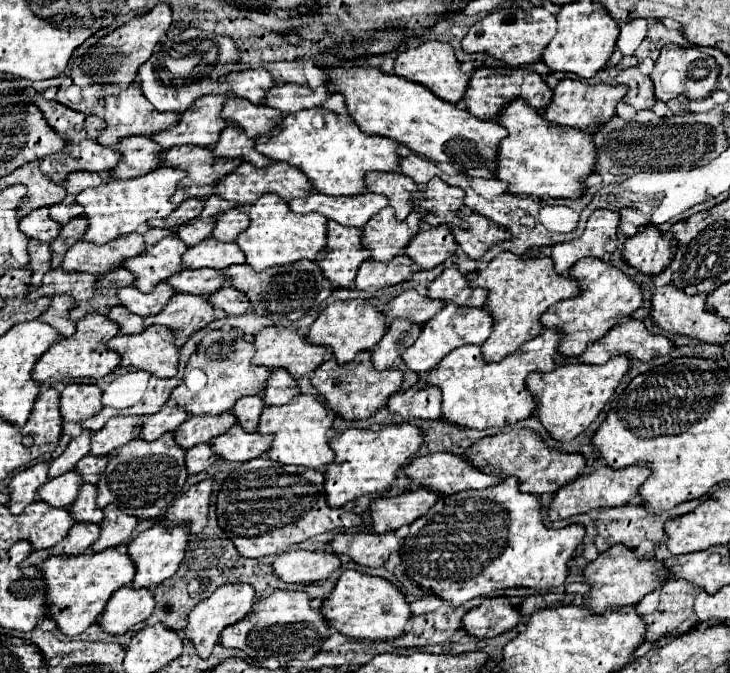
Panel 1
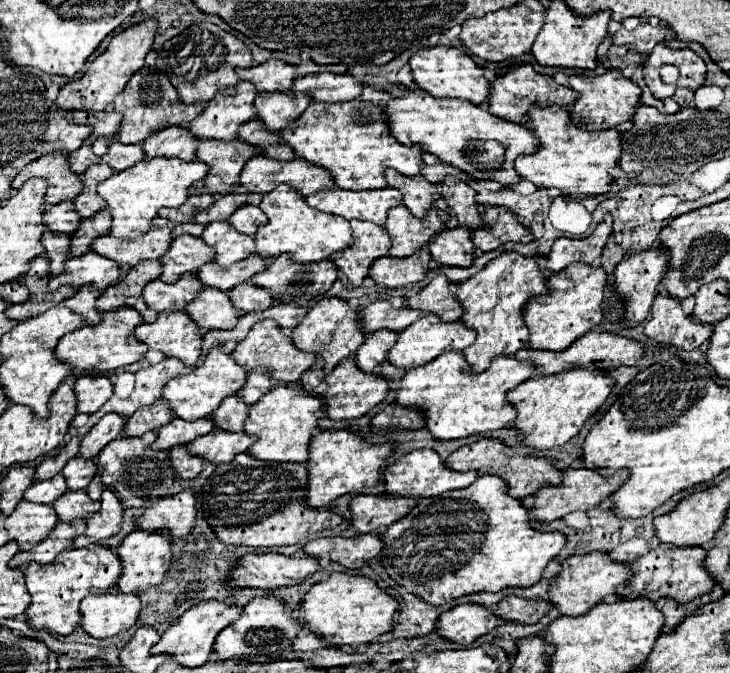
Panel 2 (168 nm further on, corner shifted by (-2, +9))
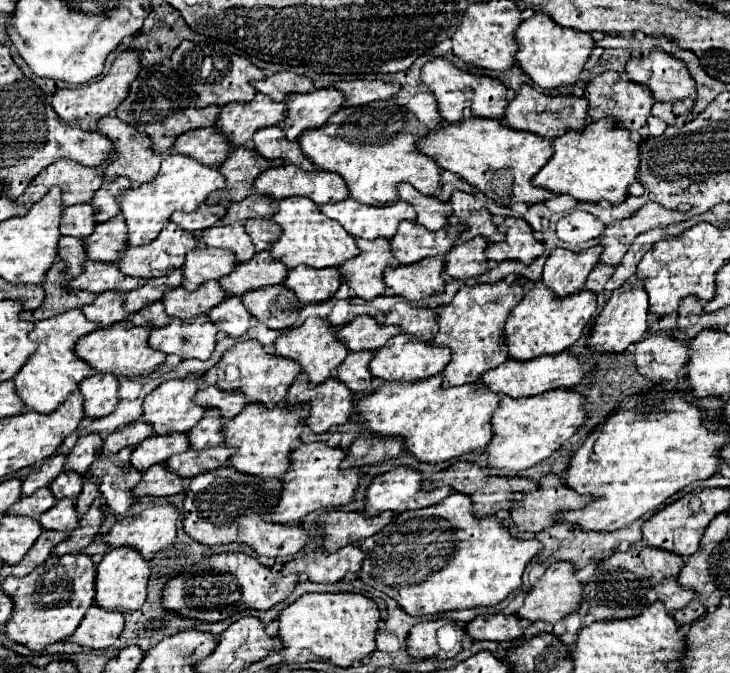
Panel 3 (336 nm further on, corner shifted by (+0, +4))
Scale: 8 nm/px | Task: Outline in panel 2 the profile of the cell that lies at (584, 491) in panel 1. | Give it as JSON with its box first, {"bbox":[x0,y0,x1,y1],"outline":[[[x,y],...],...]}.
{"bbox":[533,469,629,521],"outline":[[[565,469],[563,471],[563,481],[559,485],[545,485],[541,487],[533,497],[535,497],[535,507],[533,507],[533,517],[535,521],[555,521],[563,519],[567,513],[573,511],[589,511],[591,507],[599,505],[603,499],[607,499],[613,491],[617,491],[625,481],[627,481],[629,471],[617,471],[611,477],[601,475],[599,471],[589,471],[589,469]]]}

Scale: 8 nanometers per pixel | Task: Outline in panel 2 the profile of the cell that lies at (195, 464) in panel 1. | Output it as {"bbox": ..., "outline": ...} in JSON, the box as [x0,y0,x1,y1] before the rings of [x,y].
{"bbox":[169,447,203,479],"outline":[[[185,447],[171,449],[169,461],[179,479],[195,479],[203,467],[203,461],[199,457],[189,457],[189,453],[185,453]]]}

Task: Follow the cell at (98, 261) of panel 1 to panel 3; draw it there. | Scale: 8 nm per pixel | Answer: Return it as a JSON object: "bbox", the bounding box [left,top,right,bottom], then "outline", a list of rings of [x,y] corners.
{"bbox":[115,224,195,278],"outline":[[[167,224],[159,238],[147,246],[127,246],[121,258],[115,260],[125,276],[151,278],[163,276],[173,268],[181,268],[185,254],[195,248],[195,238],[191,232],[181,230],[175,224]]]}

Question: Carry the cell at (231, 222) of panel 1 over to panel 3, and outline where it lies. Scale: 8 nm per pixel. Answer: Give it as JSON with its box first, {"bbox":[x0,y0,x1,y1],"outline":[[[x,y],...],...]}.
{"bbox":[245,218,279,252],"outline":[[[249,218],[245,220],[245,230],[251,236],[255,250],[261,252],[265,248],[269,248],[269,242],[279,238],[279,226],[271,220],[263,220],[263,218]]]}

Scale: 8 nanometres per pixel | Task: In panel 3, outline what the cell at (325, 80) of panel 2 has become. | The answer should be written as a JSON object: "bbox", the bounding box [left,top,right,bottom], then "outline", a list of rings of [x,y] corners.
{"bbox":[333,80,399,106],"outline":[[[341,80],[341,82],[333,82],[333,88],[337,88],[339,92],[343,92],[343,106],[363,106],[369,104],[373,100],[383,100],[383,98],[391,98],[393,94],[397,94],[399,86],[397,84],[387,84],[381,80]]]}

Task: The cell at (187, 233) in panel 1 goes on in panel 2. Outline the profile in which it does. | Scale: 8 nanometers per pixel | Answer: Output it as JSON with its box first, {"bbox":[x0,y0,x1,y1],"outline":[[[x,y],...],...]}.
{"bbox":[195,193,249,223],"outline":[[[233,193],[233,195],[225,195],[221,199],[217,199],[207,211],[201,211],[195,221],[197,223],[211,223],[211,221],[217,221],[217,219],[229,219],[239,207],[247,205],[249,203],[249,195],[245,193]]]}

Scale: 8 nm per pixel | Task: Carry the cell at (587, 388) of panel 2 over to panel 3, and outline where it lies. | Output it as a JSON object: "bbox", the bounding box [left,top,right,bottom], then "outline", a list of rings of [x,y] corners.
{"bbox":[485,388,585,472],"outline":[[[571,388],[547,390],[543,394],[537,394],[535,398],[503,396],[499,408],[493,412],[491,418],[495,436],[485,450],[489,456],[489,466],[515,472],[531,468],[559,450],[563,442],[567,442],[585,420],[585,398]]]}

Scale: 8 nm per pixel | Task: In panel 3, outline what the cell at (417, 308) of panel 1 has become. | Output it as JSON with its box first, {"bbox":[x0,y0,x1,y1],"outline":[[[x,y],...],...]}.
{"bbox":[337,316,401,352],"outline":[[[357,316],[353,322],[345,324],[337,336],[349,350],[359,352],[359,350],[377,350],[399,332],[401,332],[399,326],[379,324],[373,316]]]}

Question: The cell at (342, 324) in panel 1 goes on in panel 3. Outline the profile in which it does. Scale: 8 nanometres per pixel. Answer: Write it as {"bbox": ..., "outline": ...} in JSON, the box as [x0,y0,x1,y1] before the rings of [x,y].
{"bbox":[273,318,349,384],"outline":[[[307,318],[305,324],[283,332],[275,340],[273,354],[285,356],[285,358],[291,358],[291,360],[299,362],[303,372],[309,374],[309,382],[311,384],[321,384],[321,382],[325,382],[327,378],[331,378],[335,374],[339,364],[349,354],[349,350],[343,346],[343,342],[339,342],[339,338],[335,338],[335,334],[337,334],[337,328],[331,326],[327,320],[323,320],[323,318]]]}

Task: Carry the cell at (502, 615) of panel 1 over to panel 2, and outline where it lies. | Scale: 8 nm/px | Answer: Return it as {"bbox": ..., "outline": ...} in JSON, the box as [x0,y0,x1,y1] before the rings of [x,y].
{"bbox":[437,605,503,645],"outline":[[[457,605],[437,617],[437,633],[453,643],[469,645],[503,621],[481,605]]]}

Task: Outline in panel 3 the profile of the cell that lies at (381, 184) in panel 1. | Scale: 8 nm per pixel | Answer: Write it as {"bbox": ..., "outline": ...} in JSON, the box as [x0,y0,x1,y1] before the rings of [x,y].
{"bbox":[397,184,451,230],"outline":[[[399,184],[397,194],[401,200],[409,202],[417,212],[417,224],[425,226],[427,230],[439,230],[447,224],[447,216],[451,214],[447,210],[447,204],[437,198],[427,198],[425,194],[419,194],[411,184]]]}

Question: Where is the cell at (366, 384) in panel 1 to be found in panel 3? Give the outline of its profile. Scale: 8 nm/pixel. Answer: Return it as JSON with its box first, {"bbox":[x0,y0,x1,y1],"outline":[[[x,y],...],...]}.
{"bbox":[287,374,353,432],"outline":[[[301,374],[287,392],[287,404],[309,404],[311,412],[307,416],[307,426],[313,432],[327,432],[331,426],[349,422],[353,414],[353,392],[347,390],[339,378],[329,378],[319,386],[311,386]]]}

